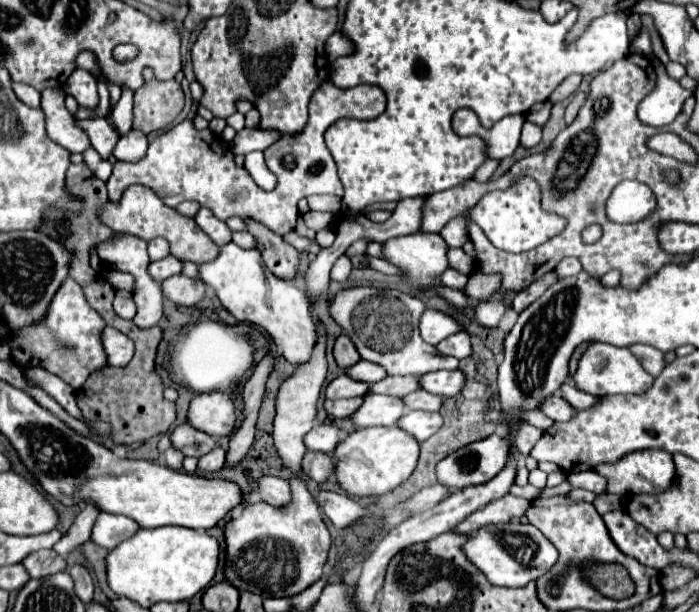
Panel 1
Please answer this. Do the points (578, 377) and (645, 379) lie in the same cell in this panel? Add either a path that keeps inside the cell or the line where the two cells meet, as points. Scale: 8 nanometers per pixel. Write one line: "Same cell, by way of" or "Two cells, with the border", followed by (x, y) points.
Same cell, by way of (628, 385)

